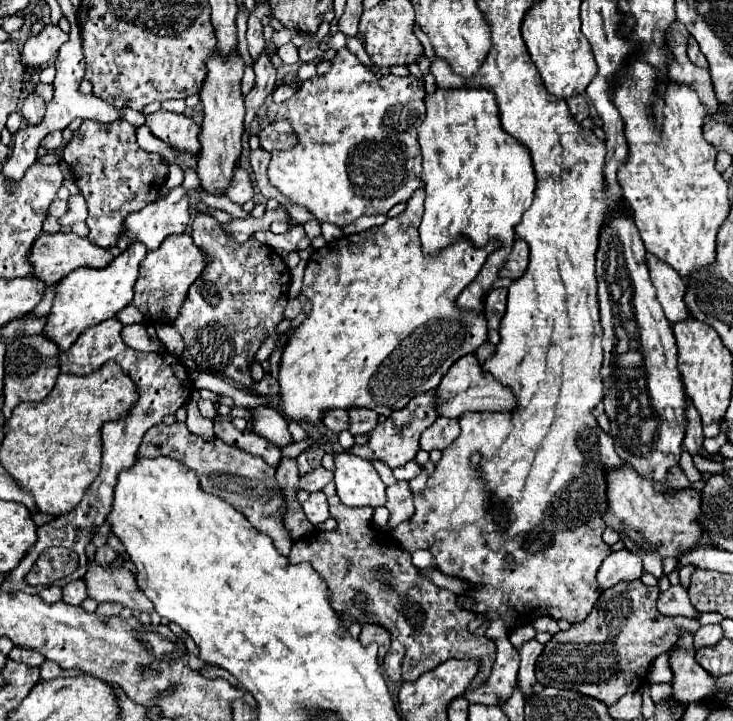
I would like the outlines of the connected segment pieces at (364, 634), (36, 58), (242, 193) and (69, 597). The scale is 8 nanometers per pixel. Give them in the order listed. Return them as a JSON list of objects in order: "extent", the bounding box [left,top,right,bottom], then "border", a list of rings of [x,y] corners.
[{"extent":[359,625,391,661],"border":[[[363,625],[363,631],[361,631],[361,635],[359,635],[359,641],[361,641],[363,645],[377,643],[377,645],[379,645],[379,655],[377,655],[377,659],[383,661],[383,657],[385,657],[387,651],[389,651],[391,635],[389,635],[383,627],[379,627],[379,625]]]},{"extent":[21,25,69,65],"border":[[[45,25],[45,29],[39,35],[33,35],[27,39],[21,51],[21,63],[25,65],[47,65],[57,57],[59,47],[69,39],[67,33],[63,33],[55,25]]]},{"extent":[225,167,253,205],"border":[[[237,167],[225,195],[233,201],[233,203],[239,203],[243,205],[245,201],[253,199],[253,181],[249,177],[249,173],[243,169],[243,167]]]},{"extent":[63,579,87,605],"border":[[[83,579],[71,581],[63,587],[63,601],[69,605],[81,605],[87,599],[87,585]]]}]

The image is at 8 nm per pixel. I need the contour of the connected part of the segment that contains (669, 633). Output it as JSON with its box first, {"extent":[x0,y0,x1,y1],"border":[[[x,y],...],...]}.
{"extent":[535,579,699,705],"border":[[[641,579],[629,581],[629,583],[617,583],[609,589],[605,589],[593,611],[585,617],[581,623],[573,623],[569,631],[559,631],[551,637],[551,641],[545,645],[545,651],[539,655],[535,673],[537,681],[541,685],[553,685],[557,689],[573,689],[583,695],[601,699],[609,705],[617,703],[625,693],[635,693],[641,689],[643,679],[647,679],[647,673],[653,665],[653,661],[671,649],[671,645],[677,639],[677,629],[689,629],[697,631],[699,623],[697,619],[685,619],[685,617],[665,617],[657,611],[657,587],[647,587],[641,583]]]}

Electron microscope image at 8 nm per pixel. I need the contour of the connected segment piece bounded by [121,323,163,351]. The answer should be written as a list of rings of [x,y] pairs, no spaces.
[[[135,323],[135,325],[123,327],[121,335],[123,335],[123,341],[133,349],[139,349],[139,351],[161,351],[163,349],[159,343],[149,339],[147,329],[145,329],[143,323]]]

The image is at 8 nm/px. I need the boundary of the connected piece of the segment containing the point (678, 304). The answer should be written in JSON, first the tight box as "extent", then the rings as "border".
{"extent":[647,253,689,323],"border":[[[647,253],[647,263],[651,271],[651,281],[657,289],[659,303],[665,311],[665,317],[671,323],[689,319],[689,309],[685,307],[685,281],[663,261]]]}

